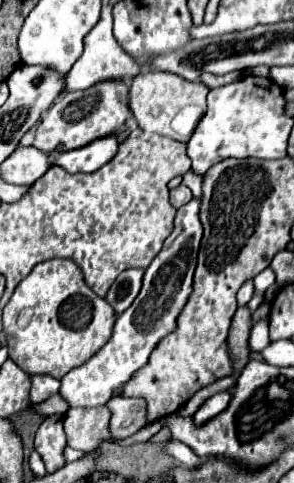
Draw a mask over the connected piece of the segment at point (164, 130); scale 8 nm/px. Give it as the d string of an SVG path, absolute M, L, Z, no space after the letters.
M145 70L135 76L129 88L129 110L143 132L157 132L187 143L206 111L207 92L209 88L199 80L189 82L171 72Z

